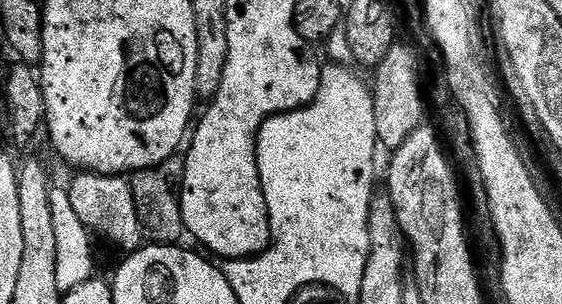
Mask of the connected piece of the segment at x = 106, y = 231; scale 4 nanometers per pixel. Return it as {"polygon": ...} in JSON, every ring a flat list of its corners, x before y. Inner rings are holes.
{"polygon":[[78,173,67,191,73,212,86,229,98,234,123,249,123,252,134,252,142,247,144,236,137,219,136,202,133,200,131,183,120,175]]}

